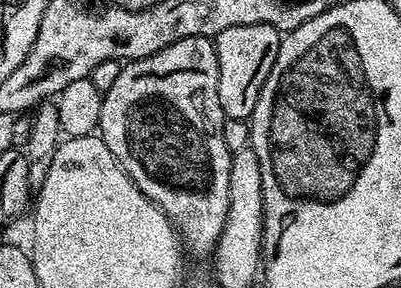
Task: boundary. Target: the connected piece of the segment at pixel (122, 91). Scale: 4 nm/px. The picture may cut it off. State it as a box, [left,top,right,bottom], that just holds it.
[98,38,233,255]

